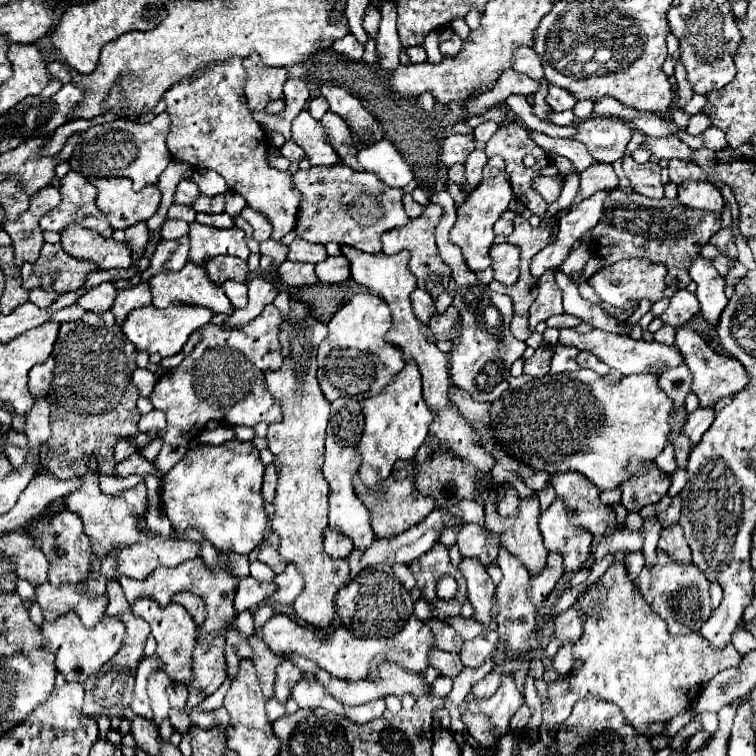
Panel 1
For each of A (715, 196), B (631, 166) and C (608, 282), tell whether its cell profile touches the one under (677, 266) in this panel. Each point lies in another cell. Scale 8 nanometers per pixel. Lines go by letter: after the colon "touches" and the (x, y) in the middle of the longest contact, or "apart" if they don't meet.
A: touches (697, 208)
B: touches (647, 197)
C: touches (644, 259)

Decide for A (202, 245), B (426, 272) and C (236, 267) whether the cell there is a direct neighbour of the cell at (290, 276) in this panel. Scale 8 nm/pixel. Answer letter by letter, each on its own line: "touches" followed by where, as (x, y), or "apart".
A: apart
B: apart
C: apart

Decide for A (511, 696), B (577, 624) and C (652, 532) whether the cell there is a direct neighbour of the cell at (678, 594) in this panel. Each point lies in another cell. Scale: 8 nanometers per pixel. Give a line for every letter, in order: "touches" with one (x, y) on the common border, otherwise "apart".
A: apart
B: apart
C: touches (655, 560)

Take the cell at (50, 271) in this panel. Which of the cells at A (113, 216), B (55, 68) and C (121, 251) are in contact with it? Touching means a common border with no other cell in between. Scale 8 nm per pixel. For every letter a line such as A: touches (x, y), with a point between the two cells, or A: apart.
A: apart
B: apart
C: touches (76, 257)

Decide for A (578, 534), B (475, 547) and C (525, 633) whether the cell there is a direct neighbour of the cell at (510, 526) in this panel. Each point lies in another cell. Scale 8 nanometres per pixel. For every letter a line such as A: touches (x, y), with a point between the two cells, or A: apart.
A: touches (541, 534)
B: touches (487, 537)
C: touches (516, 558)

